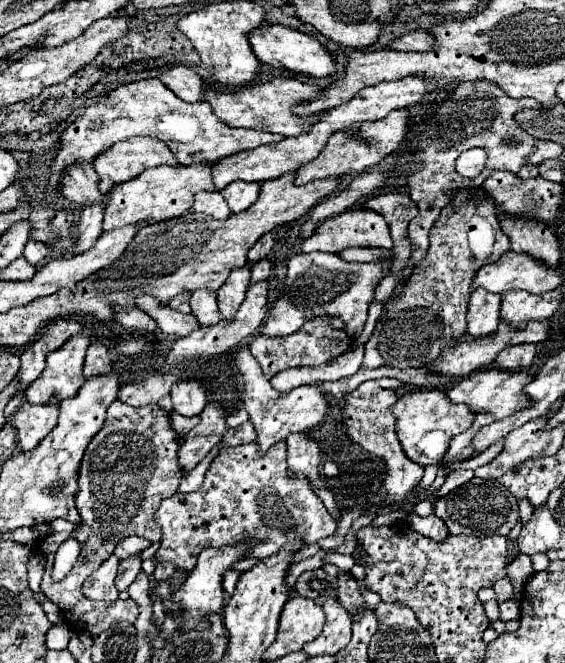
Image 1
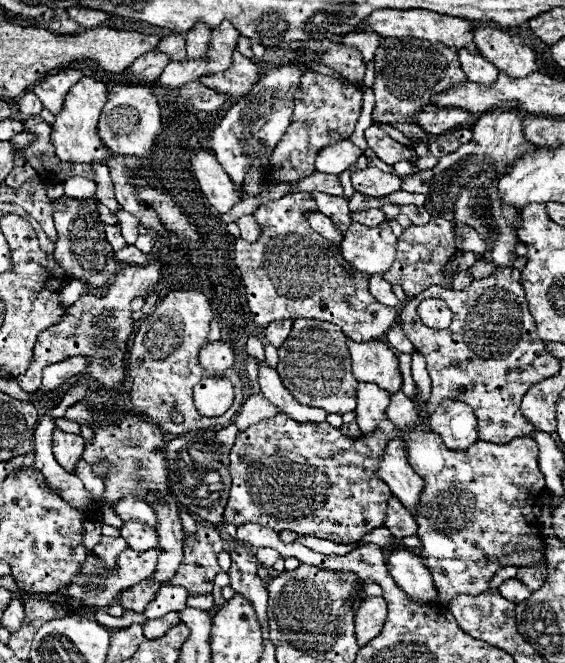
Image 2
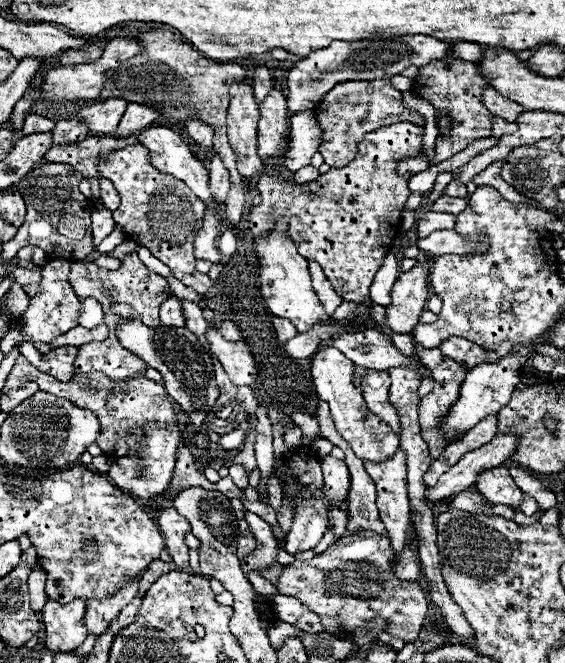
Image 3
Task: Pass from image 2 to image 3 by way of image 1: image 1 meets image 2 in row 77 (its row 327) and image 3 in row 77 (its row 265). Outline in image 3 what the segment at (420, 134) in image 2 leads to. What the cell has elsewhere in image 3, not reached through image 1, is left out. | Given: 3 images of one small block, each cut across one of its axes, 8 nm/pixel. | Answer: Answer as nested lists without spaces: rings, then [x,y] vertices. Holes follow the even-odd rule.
[[[446,58],[446,60],[432,60],[430,64],[426,64],[426,68],[420,68],[412,92],[420,98],[430,100],[430,104],[434,104],[436,108],[436,116],[448,112],[452,118],[452,130],[436,140],[434,160],[430,162],[430,166],[436,166],[452,158],[454,154],[462,152],[470,142],[478,138],[492,136],[492,114],[482,104],[482,94],[486,88],[490,88],[490,84],[480,74],[480,66],[474,62],[466,62],[460,58]]]

